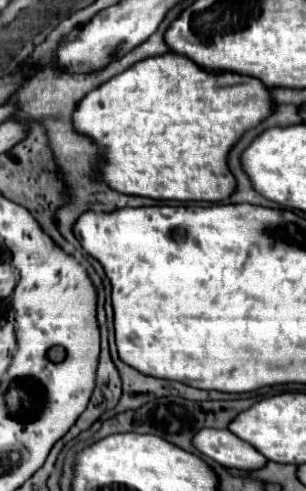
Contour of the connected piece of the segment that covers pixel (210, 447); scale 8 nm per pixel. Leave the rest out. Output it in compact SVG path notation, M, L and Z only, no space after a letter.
M203 428L195 434L193 446L225 468L259 470L267 464L267 458L263 458L251 444L235 438L229 430Z

